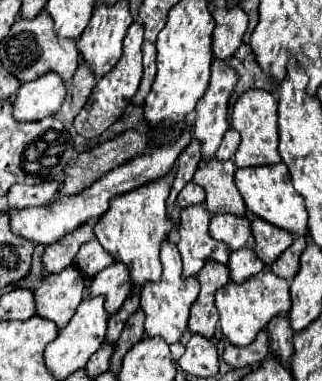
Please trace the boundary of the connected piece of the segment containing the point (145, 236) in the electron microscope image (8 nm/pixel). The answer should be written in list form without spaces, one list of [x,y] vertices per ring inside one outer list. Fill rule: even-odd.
[[[192,140],[186,146],[186,150],[180,154],[180,158],[176,160],[174,172],[166,174],[164,178],[160,178],[152,184],[144,184],[142,188],[136,188],[136,190],[128,192],[126,196],[116,196],[110,202],[108,212],[94,226],[94,234],[96,234],[98,242],[104,246],[104,250],[108,250],[108,254],[112,254],[116,262],[122,262],[128,268],[128,274],[132,280],[132,292],[136,292],[136,294],[142,290],[144,284],[160,280],[160,274],[162,274],[162,266],[158,260],[160,244],[172,232],[172,222],[174,222],[174,226],[180,224],[180,210],[176,208],[176,196],[192,180],[192,176],[198,168],[198,162],[200,162],[200,144],[196,144],[196,140]],[[170,186],[172,186],[172,190],[170,190]],[[166,200],[168,200],[168,216],[166,216]]]

